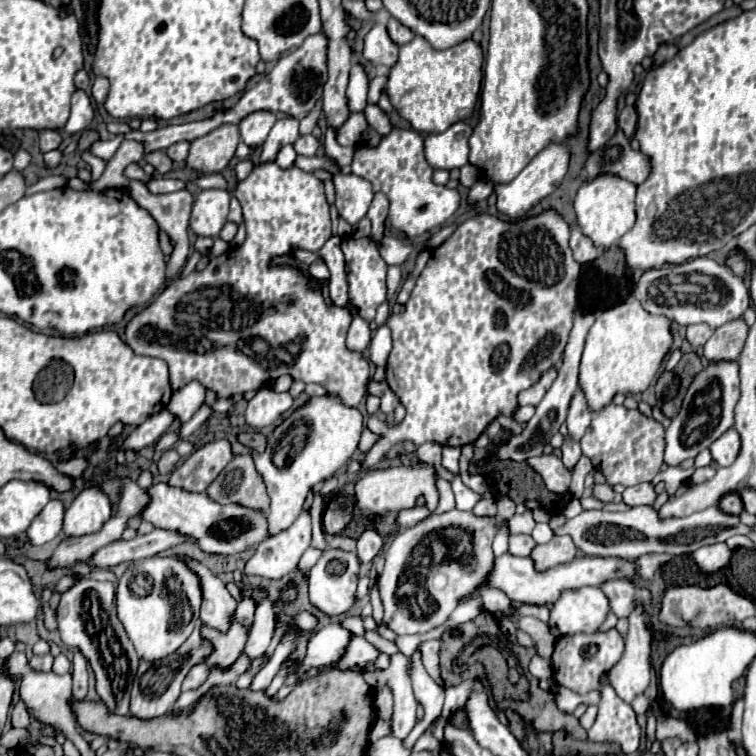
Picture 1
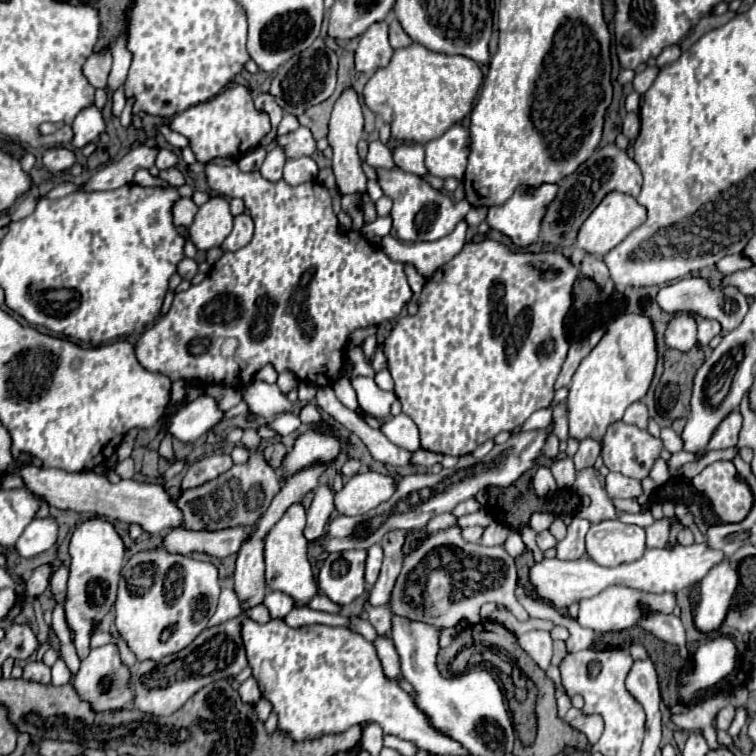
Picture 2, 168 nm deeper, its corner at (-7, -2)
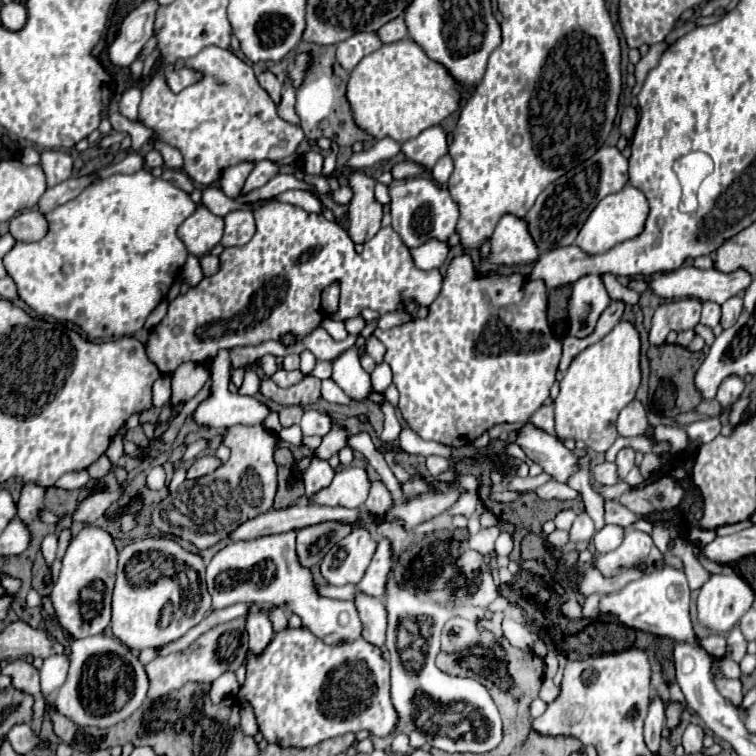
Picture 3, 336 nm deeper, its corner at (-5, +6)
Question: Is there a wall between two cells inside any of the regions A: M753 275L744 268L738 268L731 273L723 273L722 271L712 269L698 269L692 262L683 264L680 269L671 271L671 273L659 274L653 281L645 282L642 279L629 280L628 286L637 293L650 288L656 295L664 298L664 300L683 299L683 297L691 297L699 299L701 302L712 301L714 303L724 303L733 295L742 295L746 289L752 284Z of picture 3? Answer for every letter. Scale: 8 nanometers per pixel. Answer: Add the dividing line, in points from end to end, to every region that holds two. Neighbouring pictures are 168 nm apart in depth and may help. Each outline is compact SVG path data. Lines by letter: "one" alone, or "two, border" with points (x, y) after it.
A: one

